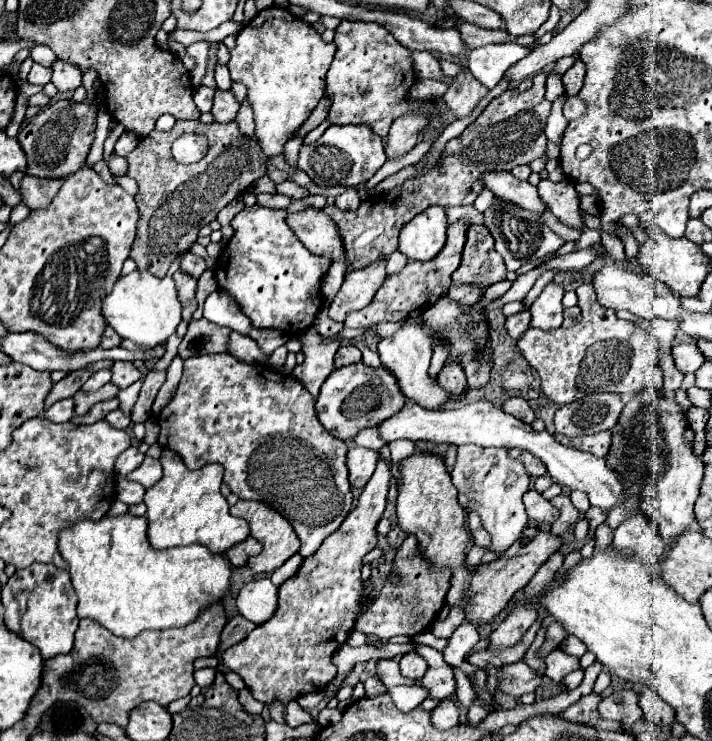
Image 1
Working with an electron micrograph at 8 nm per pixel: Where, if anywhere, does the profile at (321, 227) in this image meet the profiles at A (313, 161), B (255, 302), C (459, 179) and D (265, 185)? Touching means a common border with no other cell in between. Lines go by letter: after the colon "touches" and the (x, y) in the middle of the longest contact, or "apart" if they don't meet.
A: apart
B: touches (303, 243)
C: touches (338, 234)
D: apart

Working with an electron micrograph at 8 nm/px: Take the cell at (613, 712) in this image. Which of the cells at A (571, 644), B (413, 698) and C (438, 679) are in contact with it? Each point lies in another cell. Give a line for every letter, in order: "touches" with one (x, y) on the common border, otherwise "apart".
A: apart
B: apart
C: apart

